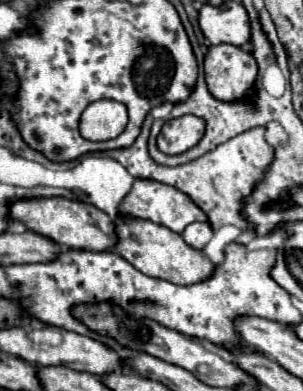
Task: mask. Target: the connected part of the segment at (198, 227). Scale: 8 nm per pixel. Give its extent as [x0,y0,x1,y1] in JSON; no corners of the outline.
[185,223,213,249]

